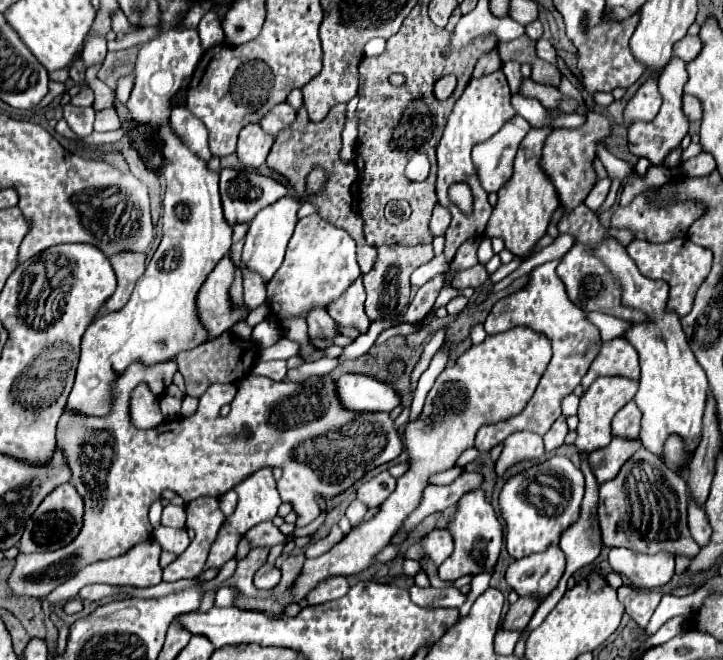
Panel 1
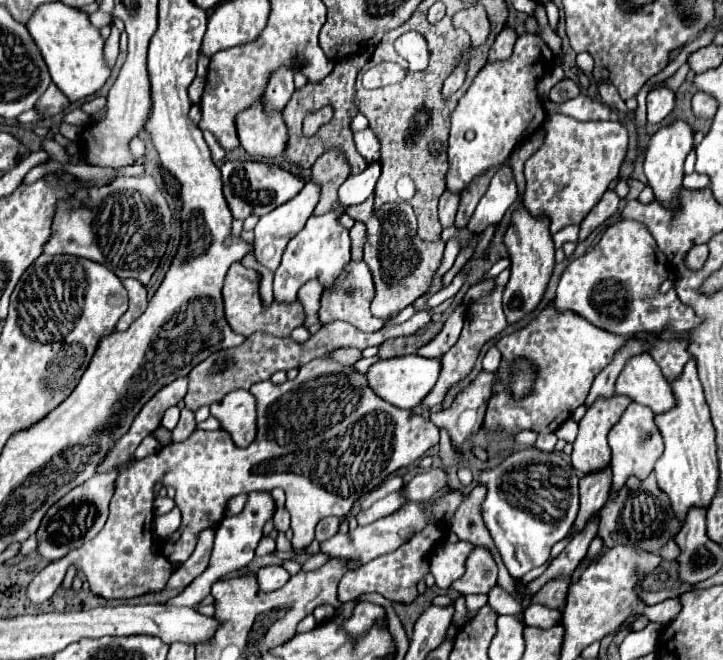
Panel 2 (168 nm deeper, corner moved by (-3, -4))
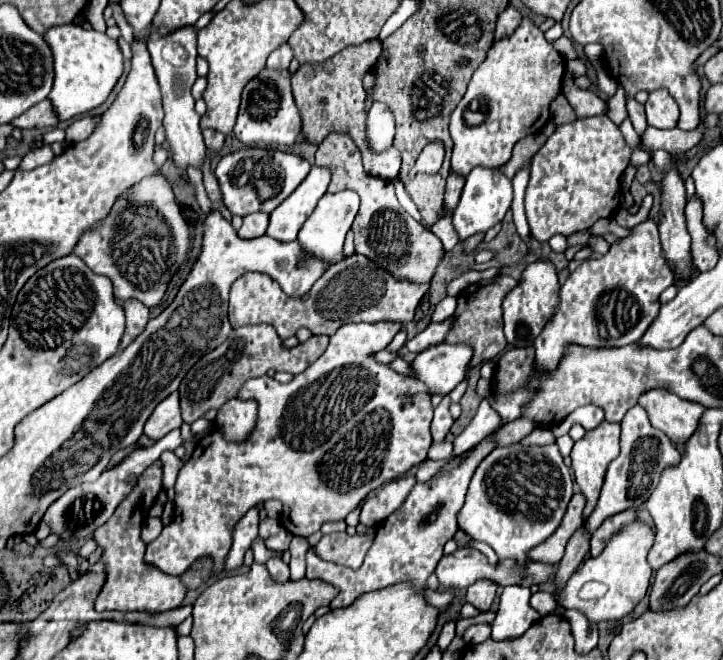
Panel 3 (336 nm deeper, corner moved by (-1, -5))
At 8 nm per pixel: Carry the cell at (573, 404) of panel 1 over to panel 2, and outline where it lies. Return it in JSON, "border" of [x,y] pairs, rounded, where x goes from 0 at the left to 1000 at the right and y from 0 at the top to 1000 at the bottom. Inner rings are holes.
{"border":[[[784,635],[784,638],[768,653],[768,659],[770,659],[773,665],[784,668],[784,671],[793,671],[795,662],[798,662],[798,641],[793,641],[793,635]]]}

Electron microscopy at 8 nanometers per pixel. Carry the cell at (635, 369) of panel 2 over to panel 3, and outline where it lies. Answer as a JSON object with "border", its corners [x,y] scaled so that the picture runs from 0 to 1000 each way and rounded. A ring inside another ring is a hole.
{"border":[[[903,588],[881,603],[881,612],[895,621],[900,642],[917,652],[934,673],[950,667],[970,633],[972,615],[956,606],[945,606],[917,588]]]}

